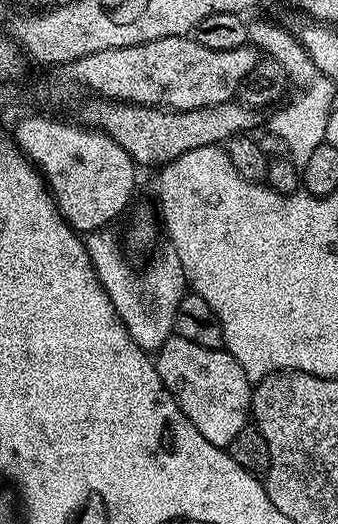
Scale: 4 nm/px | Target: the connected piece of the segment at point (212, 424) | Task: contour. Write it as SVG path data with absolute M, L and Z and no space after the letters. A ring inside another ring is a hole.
M173 334L155 353L154 363L166 390L206 442L227 449L238 430L249 427L254 386L242 374L242 366L223 348L198 346L198 342L186 342L186 338Z

